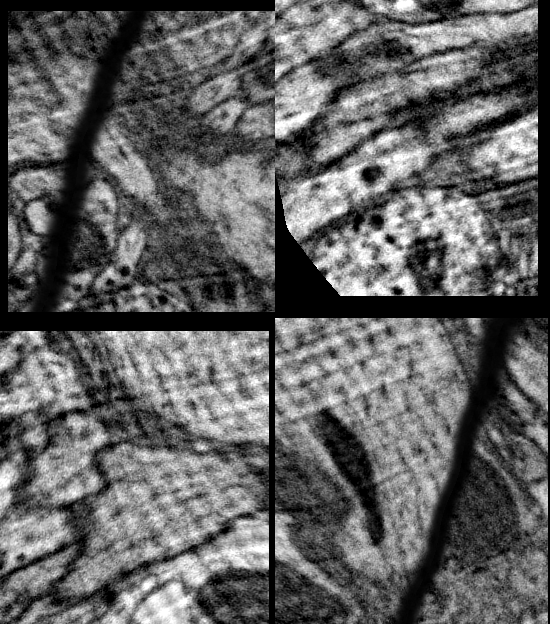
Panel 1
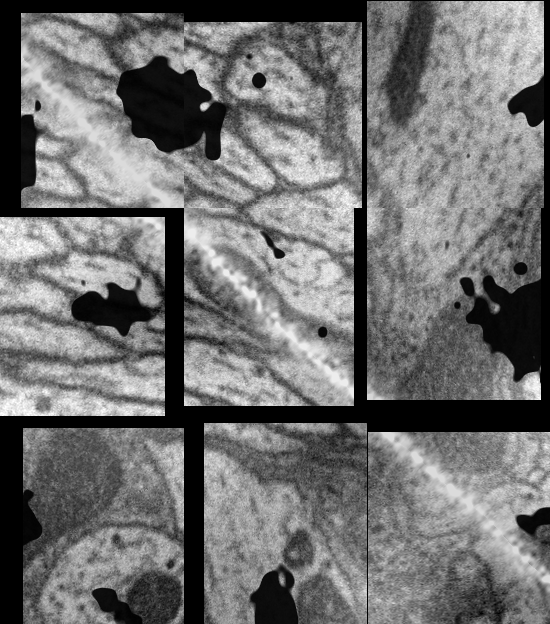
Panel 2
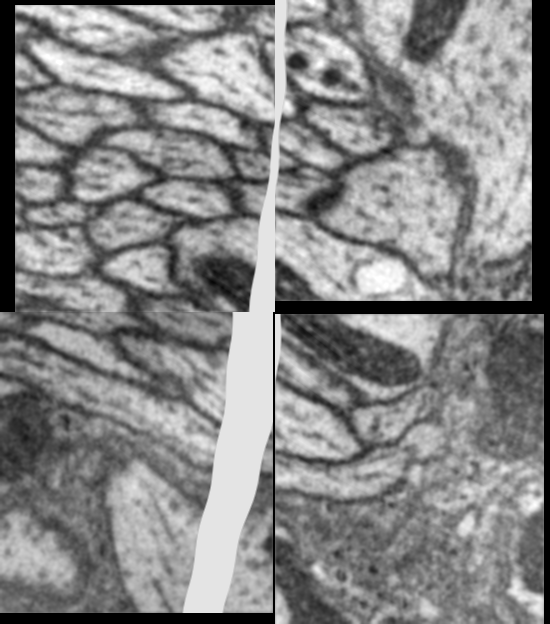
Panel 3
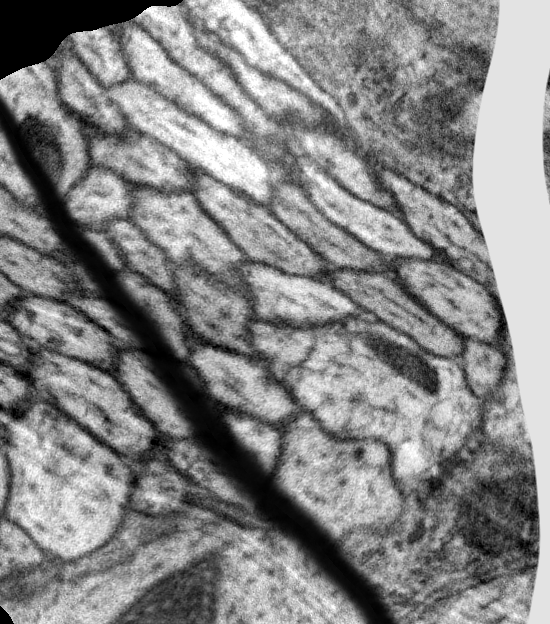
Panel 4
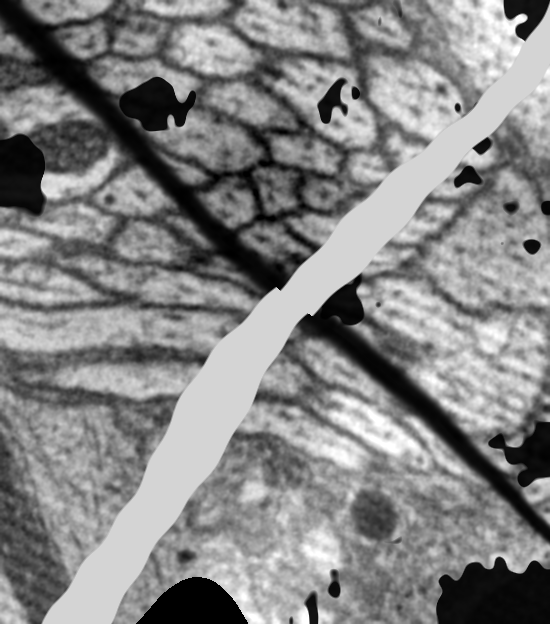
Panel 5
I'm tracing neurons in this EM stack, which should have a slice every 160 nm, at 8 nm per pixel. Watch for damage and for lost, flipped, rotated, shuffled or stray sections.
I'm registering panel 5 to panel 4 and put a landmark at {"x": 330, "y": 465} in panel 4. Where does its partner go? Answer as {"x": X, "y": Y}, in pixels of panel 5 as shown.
{"x": 435, "y": 251}

